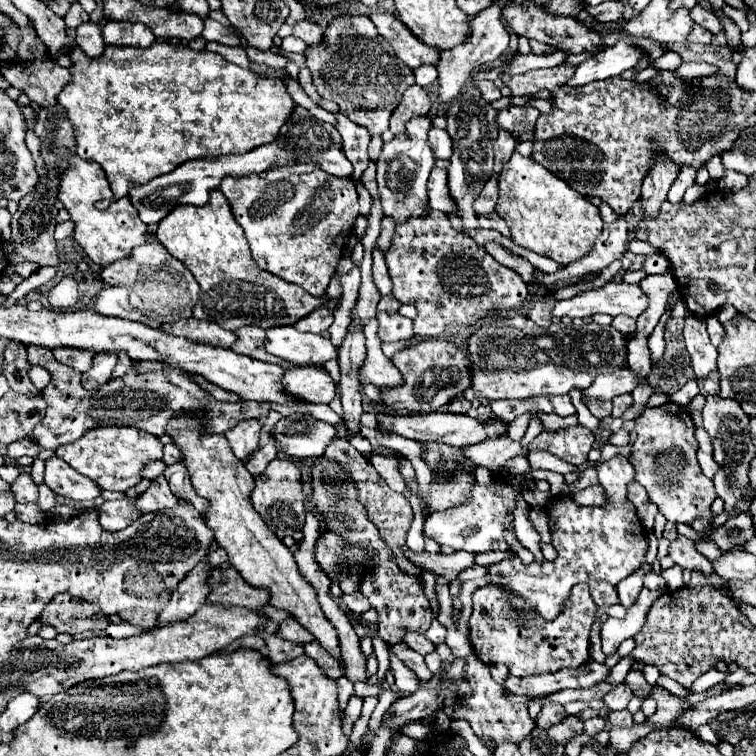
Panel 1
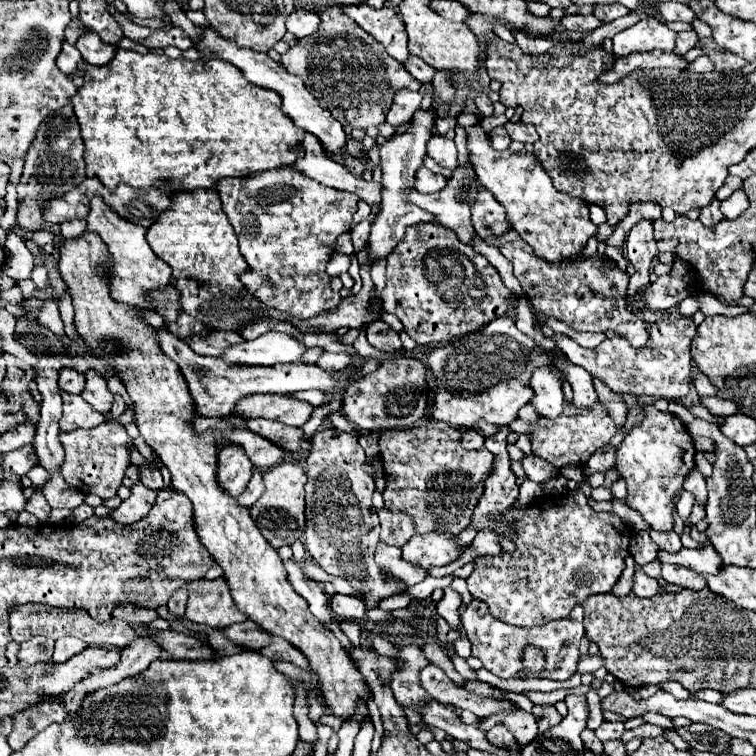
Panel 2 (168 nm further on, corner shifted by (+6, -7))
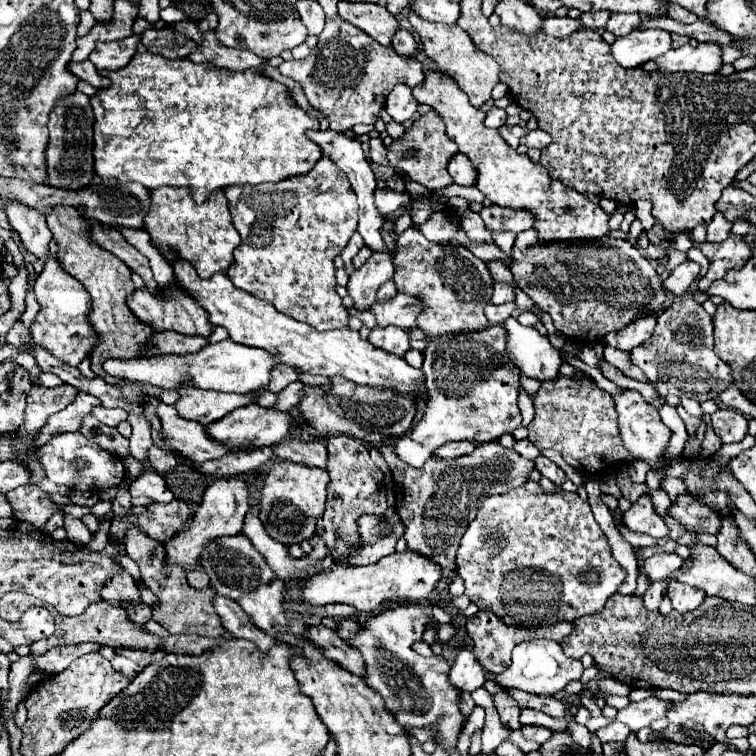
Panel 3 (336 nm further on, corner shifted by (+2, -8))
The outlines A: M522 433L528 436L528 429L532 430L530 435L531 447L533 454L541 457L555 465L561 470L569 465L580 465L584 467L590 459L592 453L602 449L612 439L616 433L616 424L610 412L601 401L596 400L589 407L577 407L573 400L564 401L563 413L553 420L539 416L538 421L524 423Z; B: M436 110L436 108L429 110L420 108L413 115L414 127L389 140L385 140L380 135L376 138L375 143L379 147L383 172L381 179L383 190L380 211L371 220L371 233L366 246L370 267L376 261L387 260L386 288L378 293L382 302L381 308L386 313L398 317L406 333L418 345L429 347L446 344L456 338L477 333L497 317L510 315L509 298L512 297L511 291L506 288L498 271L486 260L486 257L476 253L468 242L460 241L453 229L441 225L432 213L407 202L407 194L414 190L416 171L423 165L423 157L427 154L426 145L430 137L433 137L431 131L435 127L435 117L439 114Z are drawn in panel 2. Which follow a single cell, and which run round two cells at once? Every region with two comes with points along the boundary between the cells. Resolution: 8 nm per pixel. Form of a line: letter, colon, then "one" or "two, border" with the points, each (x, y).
A: one
B: two, border (434, 220), (411, 224), (403, 232), (403, 237), (395, 245), (387, 259)

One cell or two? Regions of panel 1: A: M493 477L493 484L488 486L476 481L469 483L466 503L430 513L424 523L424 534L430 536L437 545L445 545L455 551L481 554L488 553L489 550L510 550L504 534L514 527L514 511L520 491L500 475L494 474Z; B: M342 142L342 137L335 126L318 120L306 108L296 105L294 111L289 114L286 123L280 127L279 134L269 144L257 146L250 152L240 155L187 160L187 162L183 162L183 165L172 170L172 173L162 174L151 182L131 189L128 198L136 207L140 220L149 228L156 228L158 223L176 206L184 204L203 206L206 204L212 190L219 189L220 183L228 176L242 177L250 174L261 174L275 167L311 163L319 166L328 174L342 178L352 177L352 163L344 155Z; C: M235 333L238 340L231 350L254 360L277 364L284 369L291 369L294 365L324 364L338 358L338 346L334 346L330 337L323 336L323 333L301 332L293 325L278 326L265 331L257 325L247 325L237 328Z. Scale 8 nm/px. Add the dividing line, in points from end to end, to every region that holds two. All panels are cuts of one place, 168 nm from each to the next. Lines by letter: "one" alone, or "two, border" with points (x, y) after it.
A: one
B: one
C: two, border (265, 331), (265, 349), (294, 364)

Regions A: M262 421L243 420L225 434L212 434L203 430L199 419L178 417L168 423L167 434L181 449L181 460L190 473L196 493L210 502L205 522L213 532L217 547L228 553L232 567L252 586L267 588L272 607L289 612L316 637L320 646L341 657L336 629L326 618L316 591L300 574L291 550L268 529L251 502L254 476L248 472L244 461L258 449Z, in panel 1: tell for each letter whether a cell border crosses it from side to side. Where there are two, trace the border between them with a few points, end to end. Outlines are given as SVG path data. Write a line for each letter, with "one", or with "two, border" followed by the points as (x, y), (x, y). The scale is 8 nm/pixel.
A: two, border (224, 434), (231, 451), (243, 462)

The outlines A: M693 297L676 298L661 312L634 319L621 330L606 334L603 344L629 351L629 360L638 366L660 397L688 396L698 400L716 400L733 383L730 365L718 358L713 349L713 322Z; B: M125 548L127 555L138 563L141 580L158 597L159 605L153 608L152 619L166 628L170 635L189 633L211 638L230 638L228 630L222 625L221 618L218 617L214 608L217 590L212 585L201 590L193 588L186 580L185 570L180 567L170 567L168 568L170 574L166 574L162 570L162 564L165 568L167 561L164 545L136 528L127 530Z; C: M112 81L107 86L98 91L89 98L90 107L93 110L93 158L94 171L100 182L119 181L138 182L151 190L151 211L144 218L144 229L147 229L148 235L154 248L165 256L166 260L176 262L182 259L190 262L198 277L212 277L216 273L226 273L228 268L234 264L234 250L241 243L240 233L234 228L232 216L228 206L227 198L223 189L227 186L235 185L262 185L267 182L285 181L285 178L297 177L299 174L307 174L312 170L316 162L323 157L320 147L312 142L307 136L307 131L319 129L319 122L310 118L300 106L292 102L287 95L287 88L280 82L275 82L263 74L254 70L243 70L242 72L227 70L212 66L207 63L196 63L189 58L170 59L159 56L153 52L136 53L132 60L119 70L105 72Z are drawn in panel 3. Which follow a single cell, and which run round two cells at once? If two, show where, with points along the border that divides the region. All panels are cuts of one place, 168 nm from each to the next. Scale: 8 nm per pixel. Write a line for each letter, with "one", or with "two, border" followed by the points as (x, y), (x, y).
A: two, border (659, 312), (654, 330), (650, 335), (641, 344), (628, 350)
B: one
C: two, border (222, 189), (215, 189), (200, 202), (192, 198), (187, 187), (162, 185), (151, 191)

